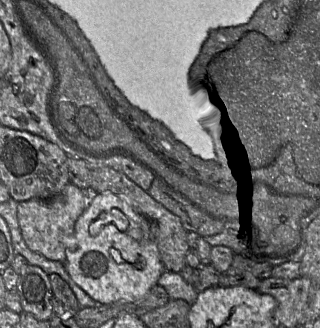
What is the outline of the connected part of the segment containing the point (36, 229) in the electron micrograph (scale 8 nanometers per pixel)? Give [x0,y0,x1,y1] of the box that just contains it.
[17,182,91,263]

